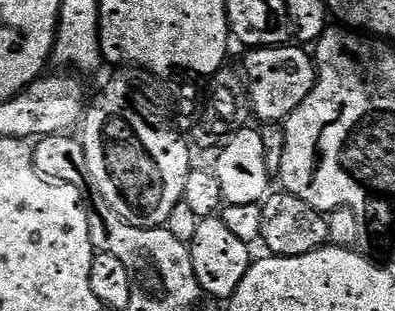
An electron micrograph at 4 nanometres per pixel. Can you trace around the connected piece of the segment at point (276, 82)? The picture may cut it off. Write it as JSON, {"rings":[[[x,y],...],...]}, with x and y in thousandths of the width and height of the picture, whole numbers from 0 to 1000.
{"rings":[[[749,141],[699,145],[684,158],[630,158],[620,183],[620,222],[615,219],[615,248],[625,264],[630,289],[630,331],[635,363],[643,379],[653,376],[653,392],[719,392],[724,376],[734,376],[747,357],[747,344],[757,344],[757,331],[767,331],[767,318],[777,318],[777,305],[787,305],[792,273],[803,264],[803,212],[795,186],[782,183]]]}

